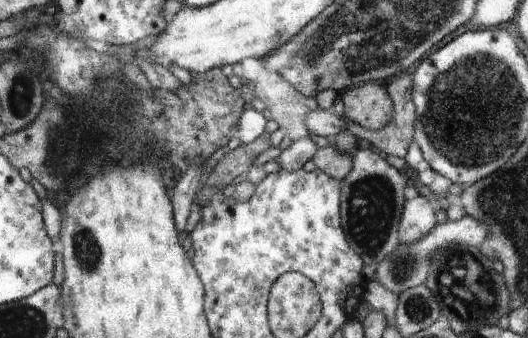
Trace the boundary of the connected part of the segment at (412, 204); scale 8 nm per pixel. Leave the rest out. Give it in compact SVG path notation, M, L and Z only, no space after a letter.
M420 194L414 200L406 200L397 233L398 244L412 245L424 239L437 227L435 205Z

